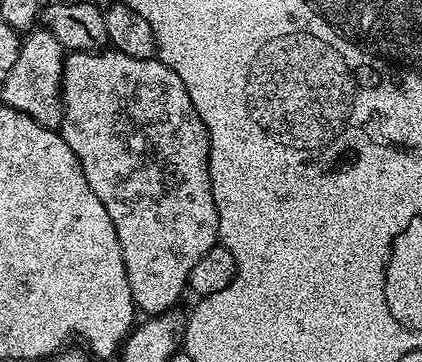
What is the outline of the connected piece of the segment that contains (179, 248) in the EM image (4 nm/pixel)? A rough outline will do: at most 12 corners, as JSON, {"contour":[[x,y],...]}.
{"contour":[[63,60],[63,140],[136,308],[219,243],[211,138],[181,77]]}

